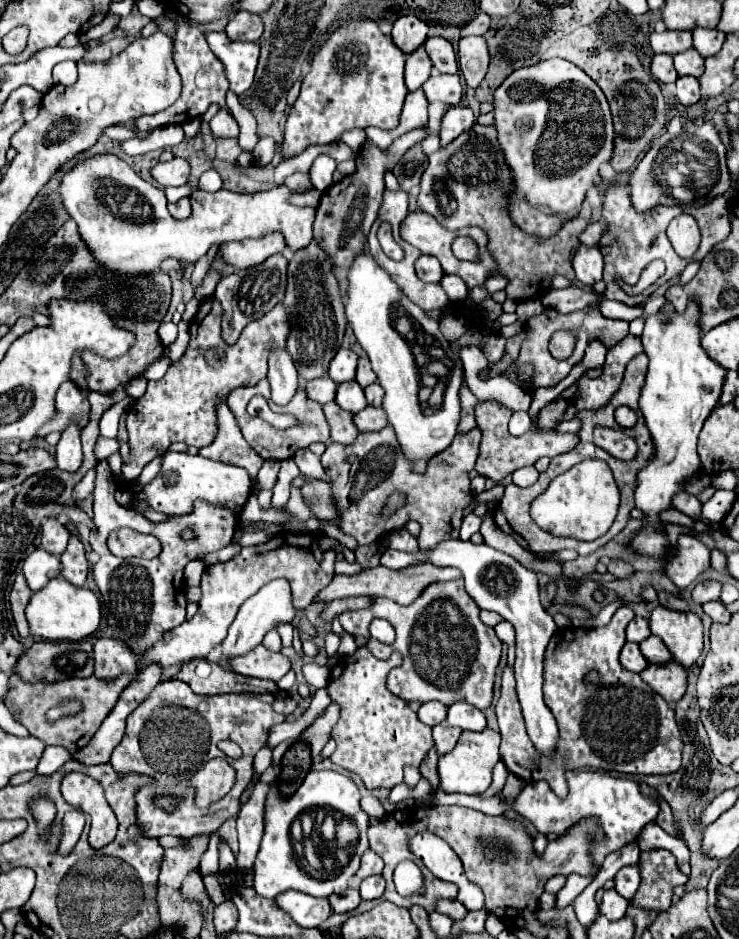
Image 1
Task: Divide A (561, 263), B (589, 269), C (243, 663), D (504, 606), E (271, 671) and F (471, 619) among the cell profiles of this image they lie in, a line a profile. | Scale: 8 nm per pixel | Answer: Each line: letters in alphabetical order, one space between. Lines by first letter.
A
B
C E
D
F

